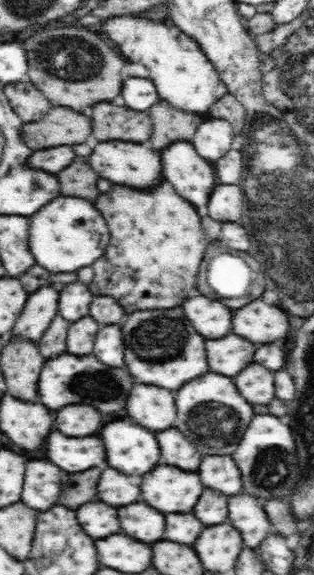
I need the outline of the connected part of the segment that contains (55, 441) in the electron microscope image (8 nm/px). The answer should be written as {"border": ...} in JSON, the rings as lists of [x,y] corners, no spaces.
{"border":[[[52,432],[52,436],[48,436],[46,456],[66,472],[82,472],[100,466],[106,460],[106,450],[98,436],[70,438],[60,432]]]}

